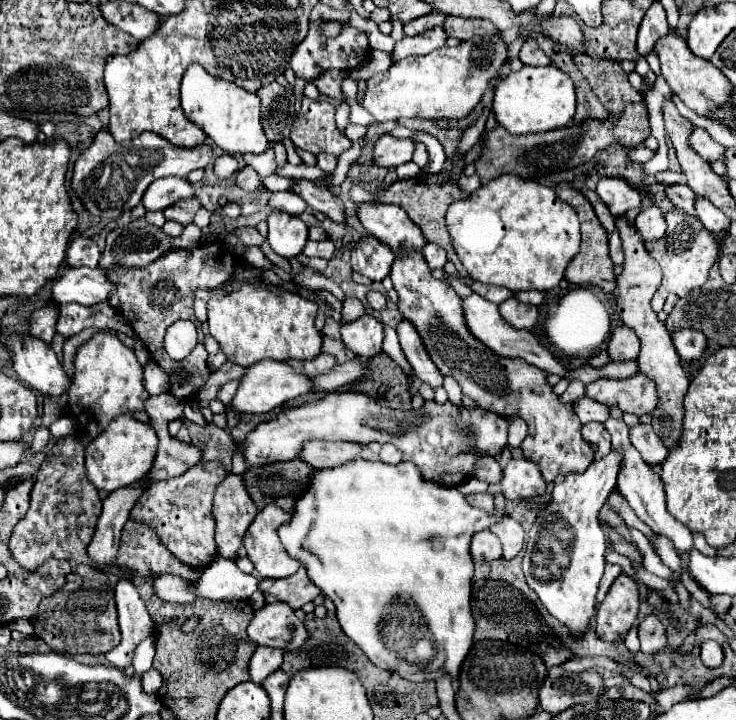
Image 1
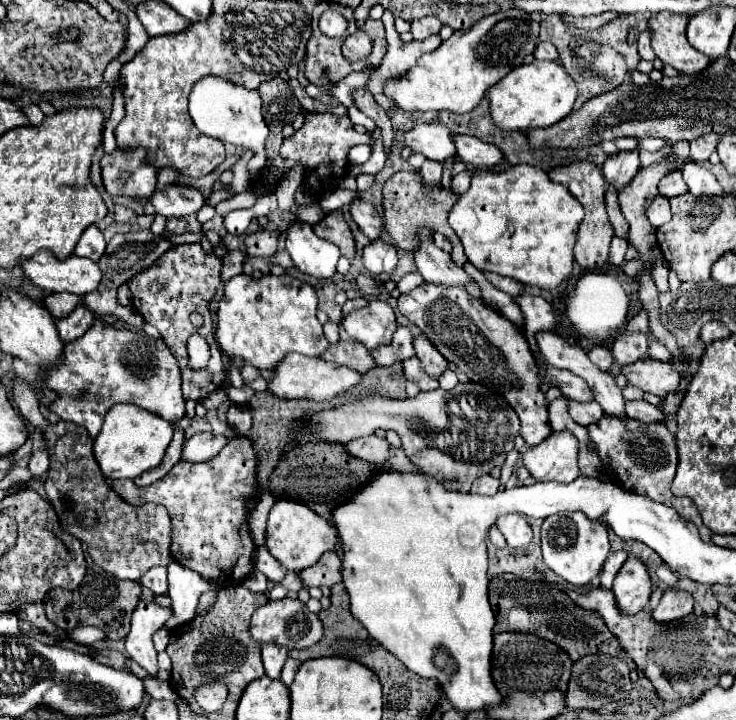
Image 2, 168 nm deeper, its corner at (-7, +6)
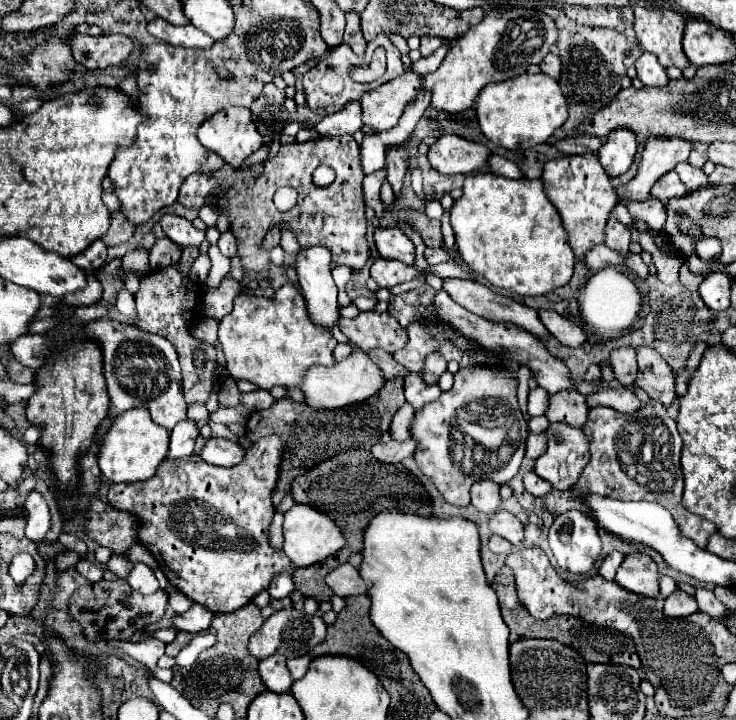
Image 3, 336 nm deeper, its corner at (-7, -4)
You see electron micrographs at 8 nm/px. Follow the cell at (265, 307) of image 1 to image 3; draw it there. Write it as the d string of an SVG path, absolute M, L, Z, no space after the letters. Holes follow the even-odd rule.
M295 285L279 287L273 297L237 295L233 311L219 323L219 341L229 377L235 381L251 381L259 389L271 389L277 385L299 387L309 367L331 367L335 363L333 349L337 339L329 331L311 327L311 319L307 319L307 311L303 311L303 295Z

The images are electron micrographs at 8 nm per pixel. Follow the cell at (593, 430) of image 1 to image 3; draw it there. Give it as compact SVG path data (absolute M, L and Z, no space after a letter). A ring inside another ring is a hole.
M559 391L549 395L549 407L545 411L545 417L549 421L565 421L573 427L583 427L587 419L587 403L585 397L577 391Z

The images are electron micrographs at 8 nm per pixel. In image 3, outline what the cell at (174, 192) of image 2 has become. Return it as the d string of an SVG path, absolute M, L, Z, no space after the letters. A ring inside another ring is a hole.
M163 215L161 217L161 227L165 235L181 249L185 247L199 247L205 241L205 233L197 231L191 221L177 217L177 215Z

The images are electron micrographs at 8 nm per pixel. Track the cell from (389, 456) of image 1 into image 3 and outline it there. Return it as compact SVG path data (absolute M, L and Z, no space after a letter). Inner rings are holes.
M405 403L405 405L395 413L393 423L391 423L391 429L389 429L389 433L391 433L391 437L393 437L395 441L405 441L405 439L411 437L409 425L413 423L413 415L415 415L415 411L413 411L413 407L411 407L409 403Z

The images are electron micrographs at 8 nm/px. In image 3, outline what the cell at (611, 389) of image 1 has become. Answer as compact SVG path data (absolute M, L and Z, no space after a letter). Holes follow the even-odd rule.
M641 345L635 351L639 363L635 385L645 389L651 399L669 407L675 401L675 373L653 347Z

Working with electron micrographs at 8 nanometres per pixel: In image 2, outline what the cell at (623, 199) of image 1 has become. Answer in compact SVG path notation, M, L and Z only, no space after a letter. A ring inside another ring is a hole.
M617 153L613 157L609 157L603 165L603 177L605 181L615 187L617 191L621 191L623 187L627 187L635 175L639 173L641 165L639 165L639 153Z

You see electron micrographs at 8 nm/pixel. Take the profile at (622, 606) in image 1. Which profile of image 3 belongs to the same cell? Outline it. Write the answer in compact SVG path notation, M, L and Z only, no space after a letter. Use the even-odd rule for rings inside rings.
M629 553L625 555L615 581L635 593L657 597L659 595L659 571L657 563L643 553Z

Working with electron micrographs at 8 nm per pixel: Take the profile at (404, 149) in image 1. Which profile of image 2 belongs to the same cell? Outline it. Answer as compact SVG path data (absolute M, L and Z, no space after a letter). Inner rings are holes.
M421 123L409 129L405 135L405 147L439 163L457 155L449 129L439 123Z

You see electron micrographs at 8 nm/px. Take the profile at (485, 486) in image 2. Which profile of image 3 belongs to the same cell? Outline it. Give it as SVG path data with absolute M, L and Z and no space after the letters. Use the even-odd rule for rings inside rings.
M477 481L471 487L471 505L475 505L483 513L495 513L499 509L499 485L495 481Z

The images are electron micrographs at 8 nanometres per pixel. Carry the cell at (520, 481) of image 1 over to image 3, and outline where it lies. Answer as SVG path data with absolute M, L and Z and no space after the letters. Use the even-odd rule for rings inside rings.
M555 421L547 427L547 451L537 459L535 473L549 481L553 489L567 491L577 483L589 457L583 429Z

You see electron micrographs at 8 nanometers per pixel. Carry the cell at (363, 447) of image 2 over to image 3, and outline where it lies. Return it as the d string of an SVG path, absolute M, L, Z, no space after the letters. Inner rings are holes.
M389 441L389 443L377 443L375 447L371 447L371 453L375 459L379 459L381 463L399 463L405 457L411 457L415 453L417 441Z

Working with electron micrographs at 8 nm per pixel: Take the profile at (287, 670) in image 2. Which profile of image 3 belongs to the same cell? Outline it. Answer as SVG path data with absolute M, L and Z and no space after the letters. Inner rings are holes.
M309 655L295 657L295 659L287 659L287 667L289 667L293 679L301 679L301 677L307 673L307 669L309 669L309 661L311 661Z

